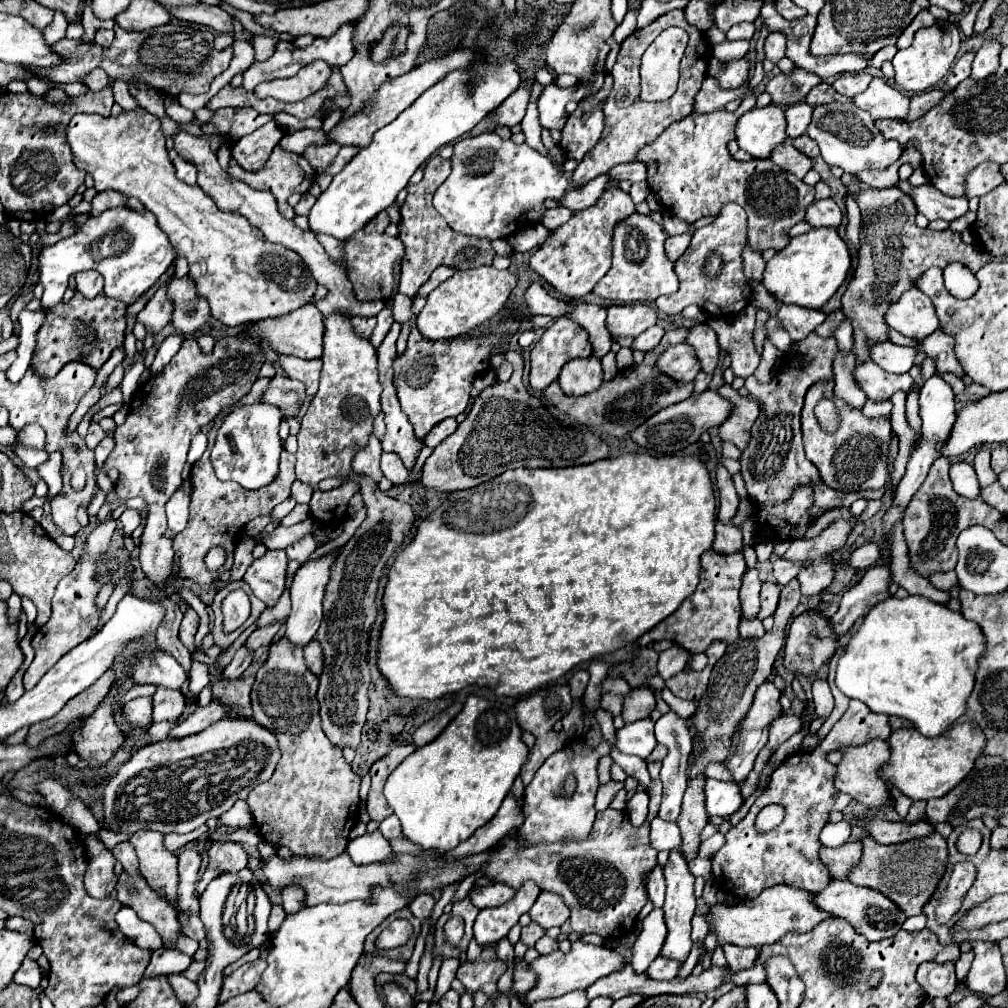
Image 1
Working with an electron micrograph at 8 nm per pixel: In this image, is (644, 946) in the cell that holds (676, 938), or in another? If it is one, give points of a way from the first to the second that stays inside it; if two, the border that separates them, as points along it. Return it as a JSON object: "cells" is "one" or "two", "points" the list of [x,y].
{"cells":"two","points":[[659,957],[661,947],[664,945],[665,935],[667,934],[667,926],[664,920],[664,911],[662,909]]}

